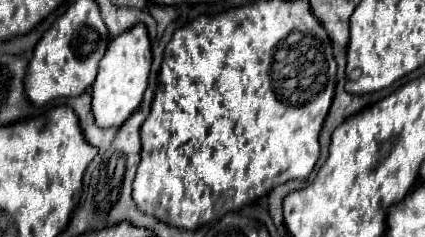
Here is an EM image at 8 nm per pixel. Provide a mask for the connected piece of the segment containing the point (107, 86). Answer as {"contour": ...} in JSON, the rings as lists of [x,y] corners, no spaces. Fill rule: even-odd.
{"contour":[[[135,26],[135,30],[127,30],[119,38],[109,42],[105,58],[101,60],[97,80],[91,86],[91,108],[95,116],[95,124],[99,128],[119,128],[141,104],[143,94],[147,90],[147,76],[151,68],[151,44],[147,30],[143,26]]]}

